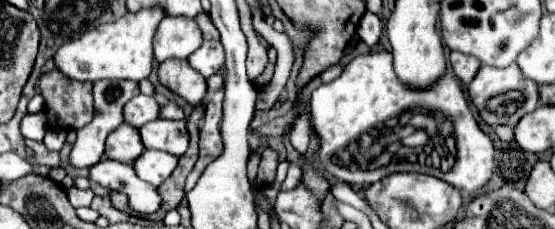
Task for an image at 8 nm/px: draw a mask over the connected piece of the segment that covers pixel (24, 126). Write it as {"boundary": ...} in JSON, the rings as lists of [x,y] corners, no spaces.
{"boundary":[[[43,111],[37,115],[25,115],[21,119],[21,135],[23,139],[31,139],[31,141],[43,141],[43,135],[47,131],[47,123],[43,121]]]}

